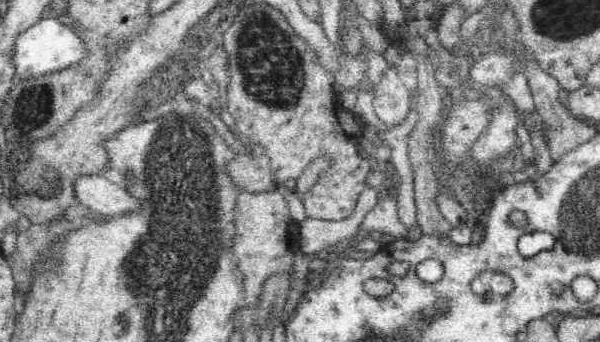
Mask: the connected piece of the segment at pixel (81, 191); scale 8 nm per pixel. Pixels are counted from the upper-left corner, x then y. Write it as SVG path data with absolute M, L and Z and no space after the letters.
M85 175L75 180L77 203L88 207L95 216L124 216L140 210L140 201L130 196L126 188L113 184L102 175Z

